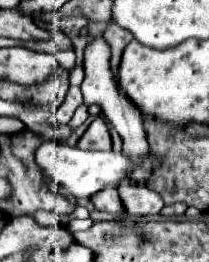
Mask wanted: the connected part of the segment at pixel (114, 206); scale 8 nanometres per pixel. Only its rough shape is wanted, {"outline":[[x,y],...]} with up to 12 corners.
{"outline":[[113,187],[95,193],[91,203],[95,209],[123,215],[117,189]]}

